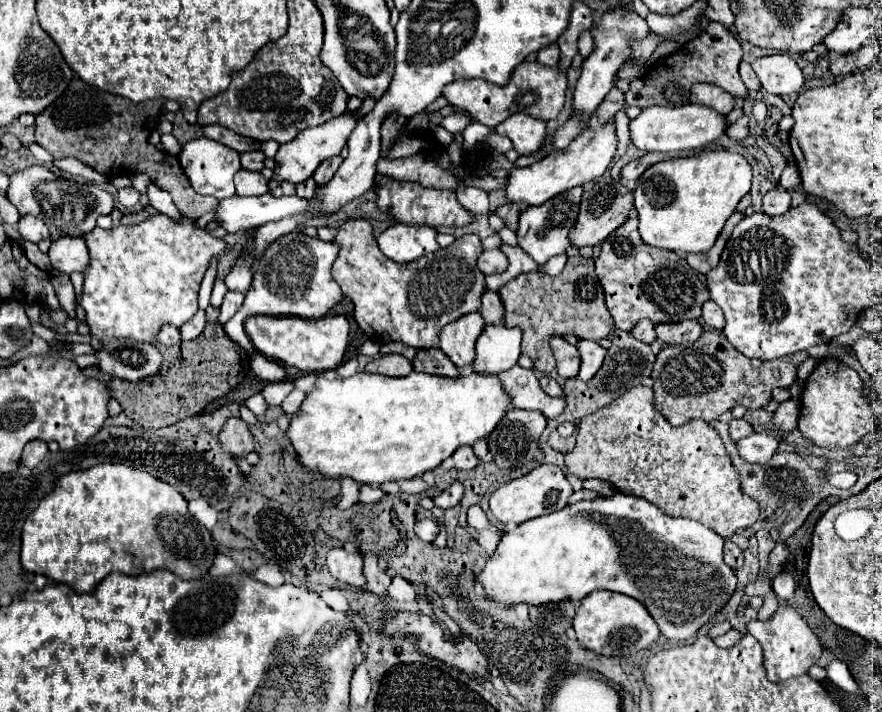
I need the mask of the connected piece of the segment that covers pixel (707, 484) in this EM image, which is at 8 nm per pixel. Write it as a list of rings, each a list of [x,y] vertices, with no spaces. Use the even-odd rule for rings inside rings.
[[[642,385],[628,389],[616,401],[580,421],[576,447],[566,453],[566,467],[580,479],[596,477],[608,481],[620,493],[652,501],[672,517],[698,519],[700,523],[716,529],[722,537],[730,537],[738,529],[750,527],[760,515],[758,503],[742,491],[740,473],[732,465],[718,431],[704,421],[690,421],[688,425],[672,427],[652,405],[652,389]]]

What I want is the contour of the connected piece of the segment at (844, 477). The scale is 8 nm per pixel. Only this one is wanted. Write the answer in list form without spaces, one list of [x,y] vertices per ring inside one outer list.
[[[834,471],[834,473],[828,473],[824,477],[824,481],[832,487],[842,487],[842,489],[850,489],[854,483],[856,483],[858,475],[852,473],[852,471]]]

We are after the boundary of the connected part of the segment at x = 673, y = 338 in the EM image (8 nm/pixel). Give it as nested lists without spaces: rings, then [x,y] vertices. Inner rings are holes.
[[[684,321],[684,323],[668,323],[668,325],[656,325],[656,335],[660,341],[668,345],[680,345],[680,343],[694,343],[702,335],[704,327],[700,321]]]

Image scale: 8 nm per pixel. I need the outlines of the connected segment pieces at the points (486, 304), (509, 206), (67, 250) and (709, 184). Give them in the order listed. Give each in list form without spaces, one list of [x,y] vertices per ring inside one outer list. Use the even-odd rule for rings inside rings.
[[[486,291],[486,293],[482,295],[480,315],[482,315],[484,321],[490,323],[490,325],[498,325],[498,323],[504,321],[504,303],[502,303],[502,299],[500,299],[498,293]]]
[[[506,203],[506,205],[500,205],[496,209],[496,215],[506,223],[506,227],[510,227],[512,231],[518,229],[518,217],[520,217],[520,207],[514,205],[514,203]]]
[[[60,237],[52,241],[48,257],[56,271],[68,275],[74,271],[82,273],[88,265],[88,247],[84,245],[82,237]]]
[[[724,149],[652,165],[640,177],[640,185],[634,191],[634,205],[644,243],[680,255],[712,249],[726,219],[750,191],[750,181],[750,163],[742,155]]]

